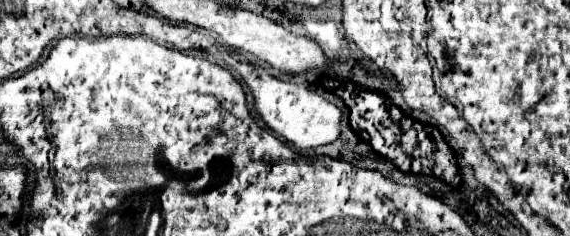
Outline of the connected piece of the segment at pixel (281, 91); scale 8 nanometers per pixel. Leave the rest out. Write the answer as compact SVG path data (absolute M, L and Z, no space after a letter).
M248 65L248 83L246 85L252 89L256 113L280 137L284 137L288 143L294 143L294 147L298 147L298 151L306 151L306 149L326 145L326 143L332 143L338 139L342 113L334 103L326 101L322 95L318 95L310 89L302 89L302 85L296 85L292 81L276 79L276 77L268 75L262 67L254 67L254 65Z

